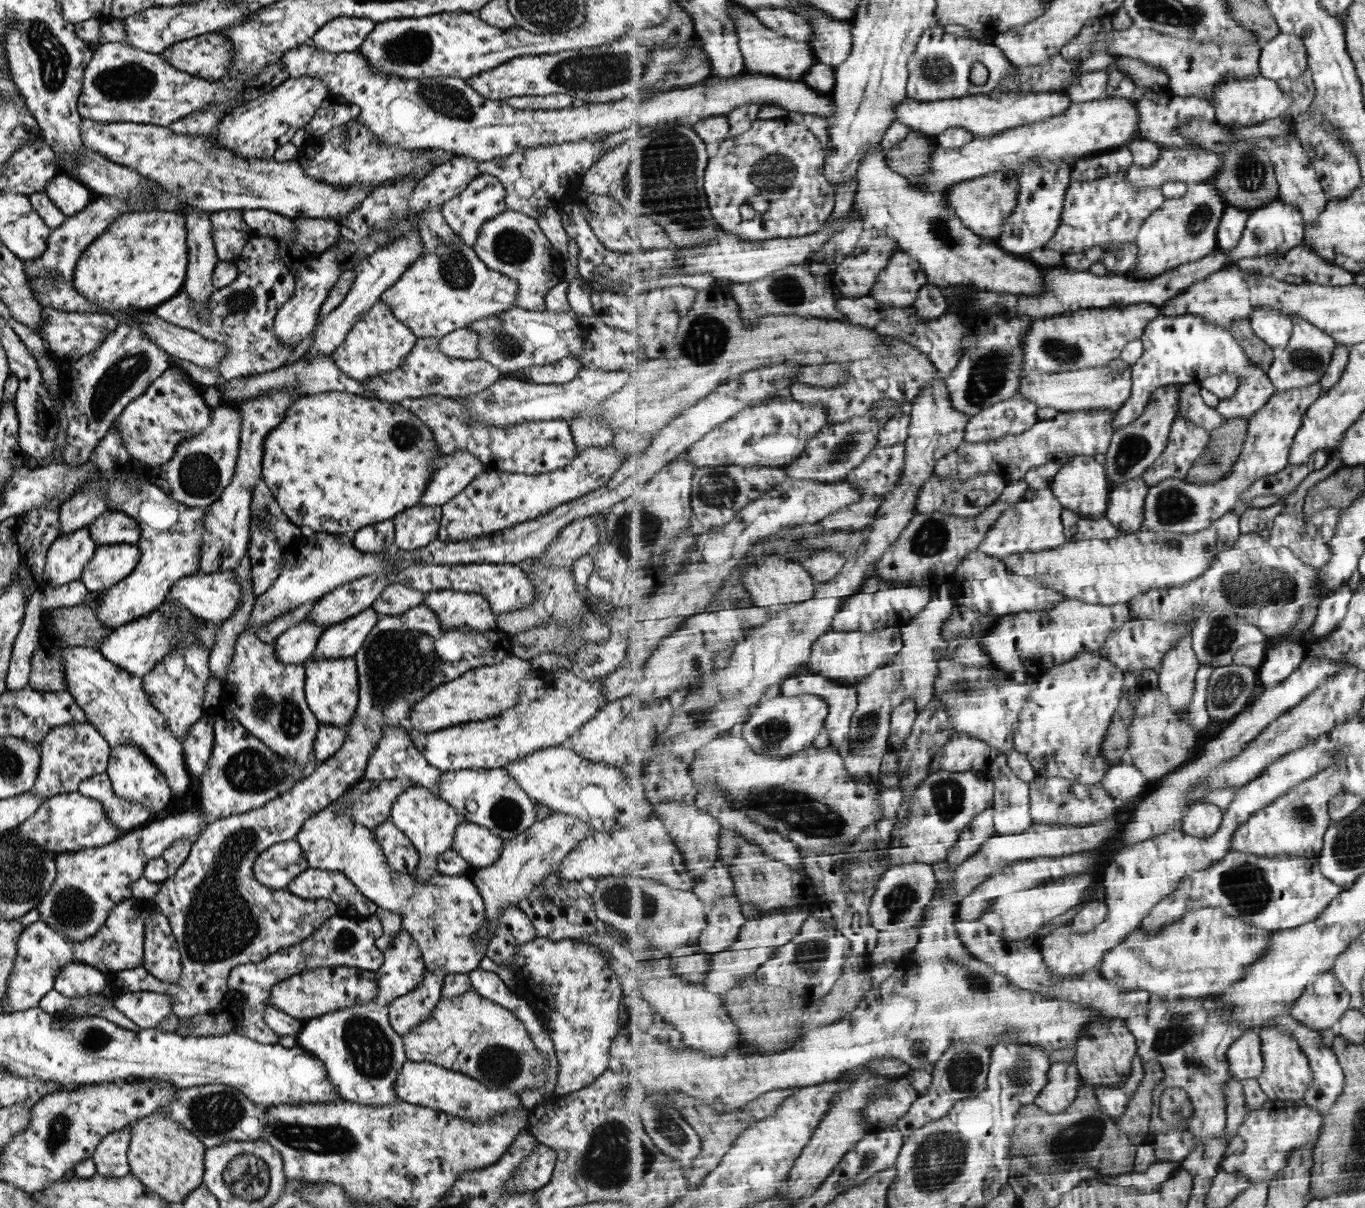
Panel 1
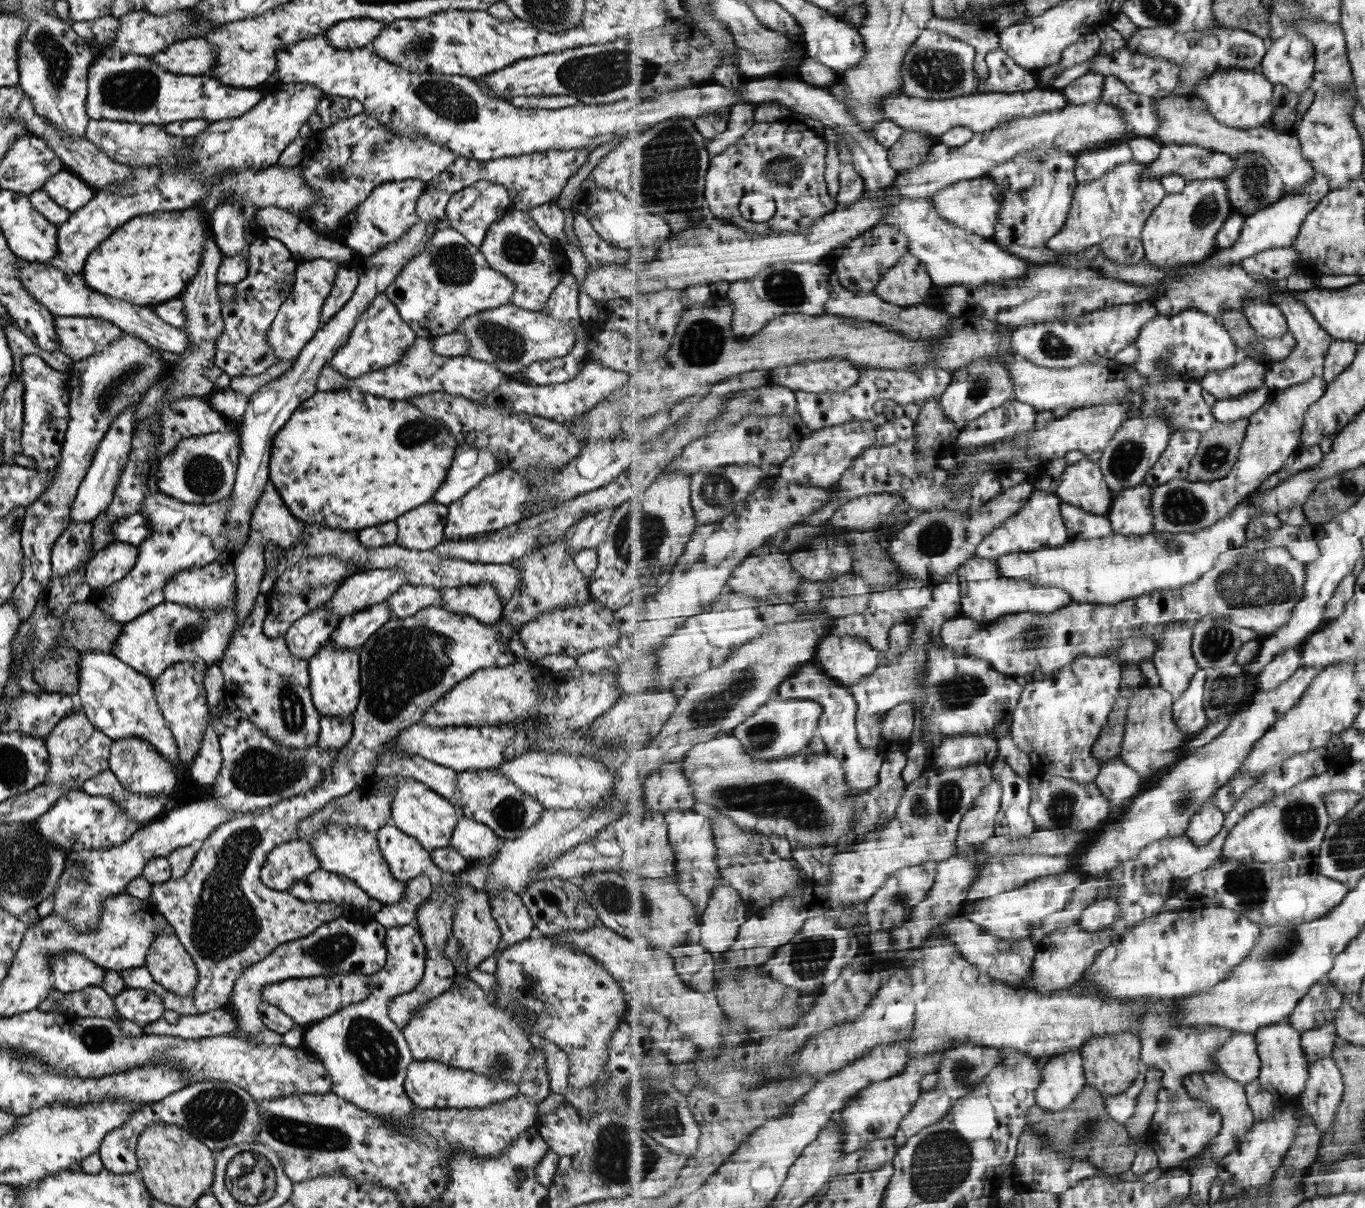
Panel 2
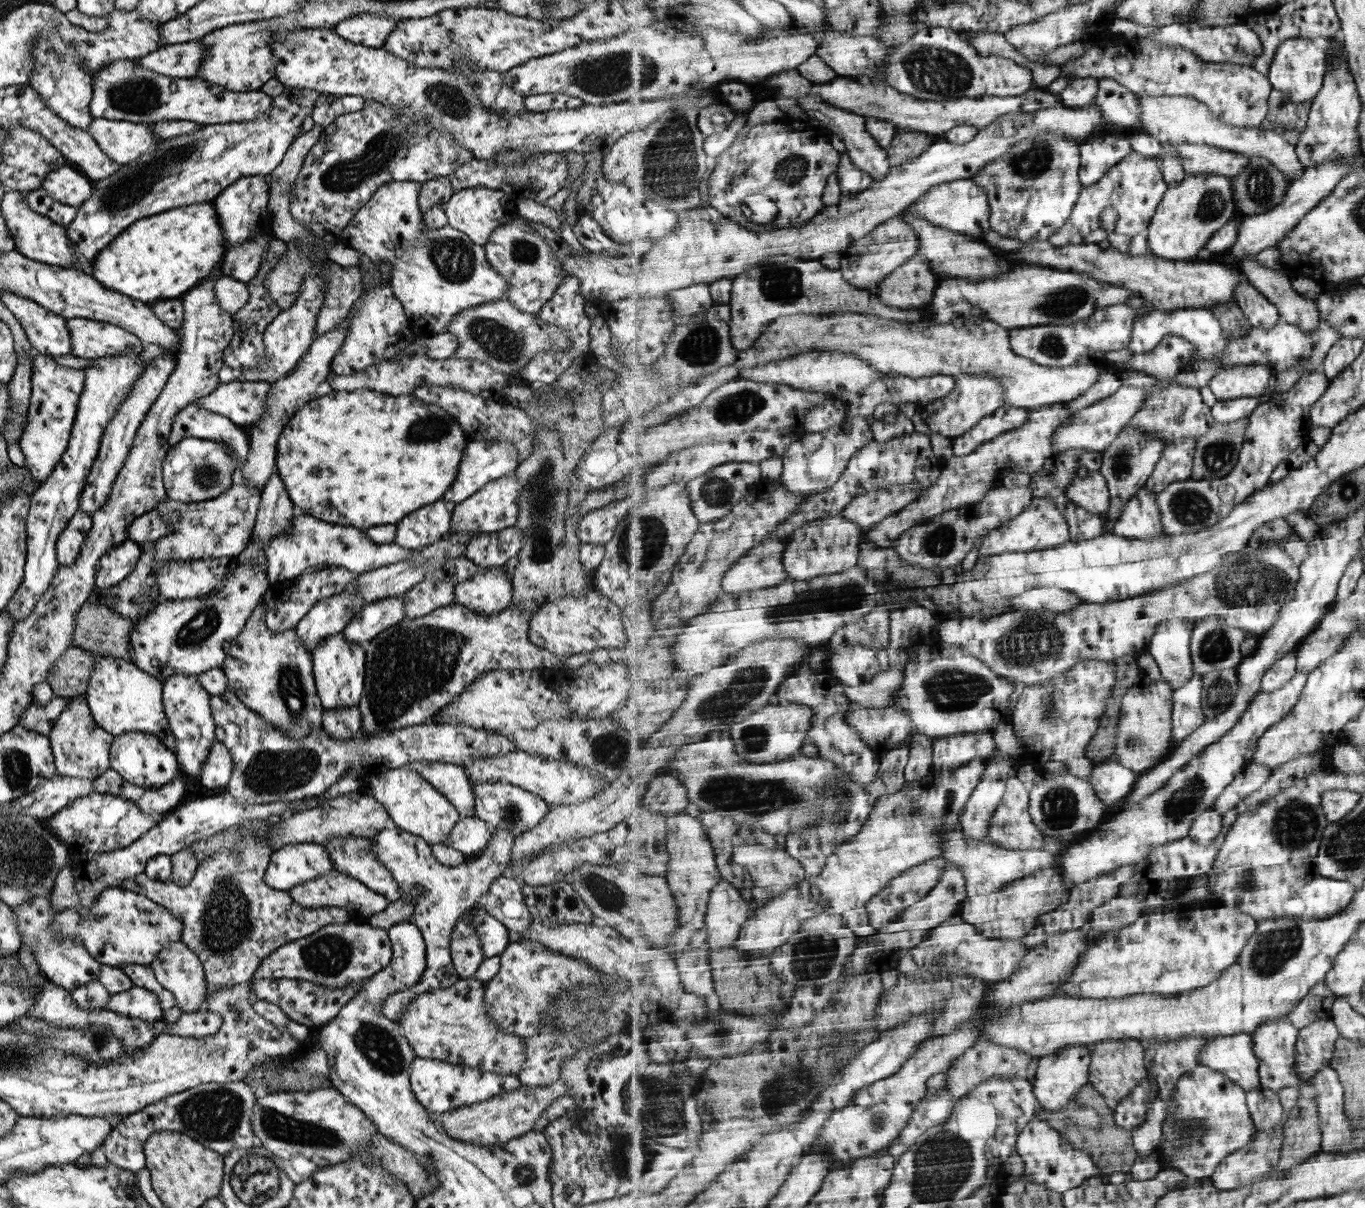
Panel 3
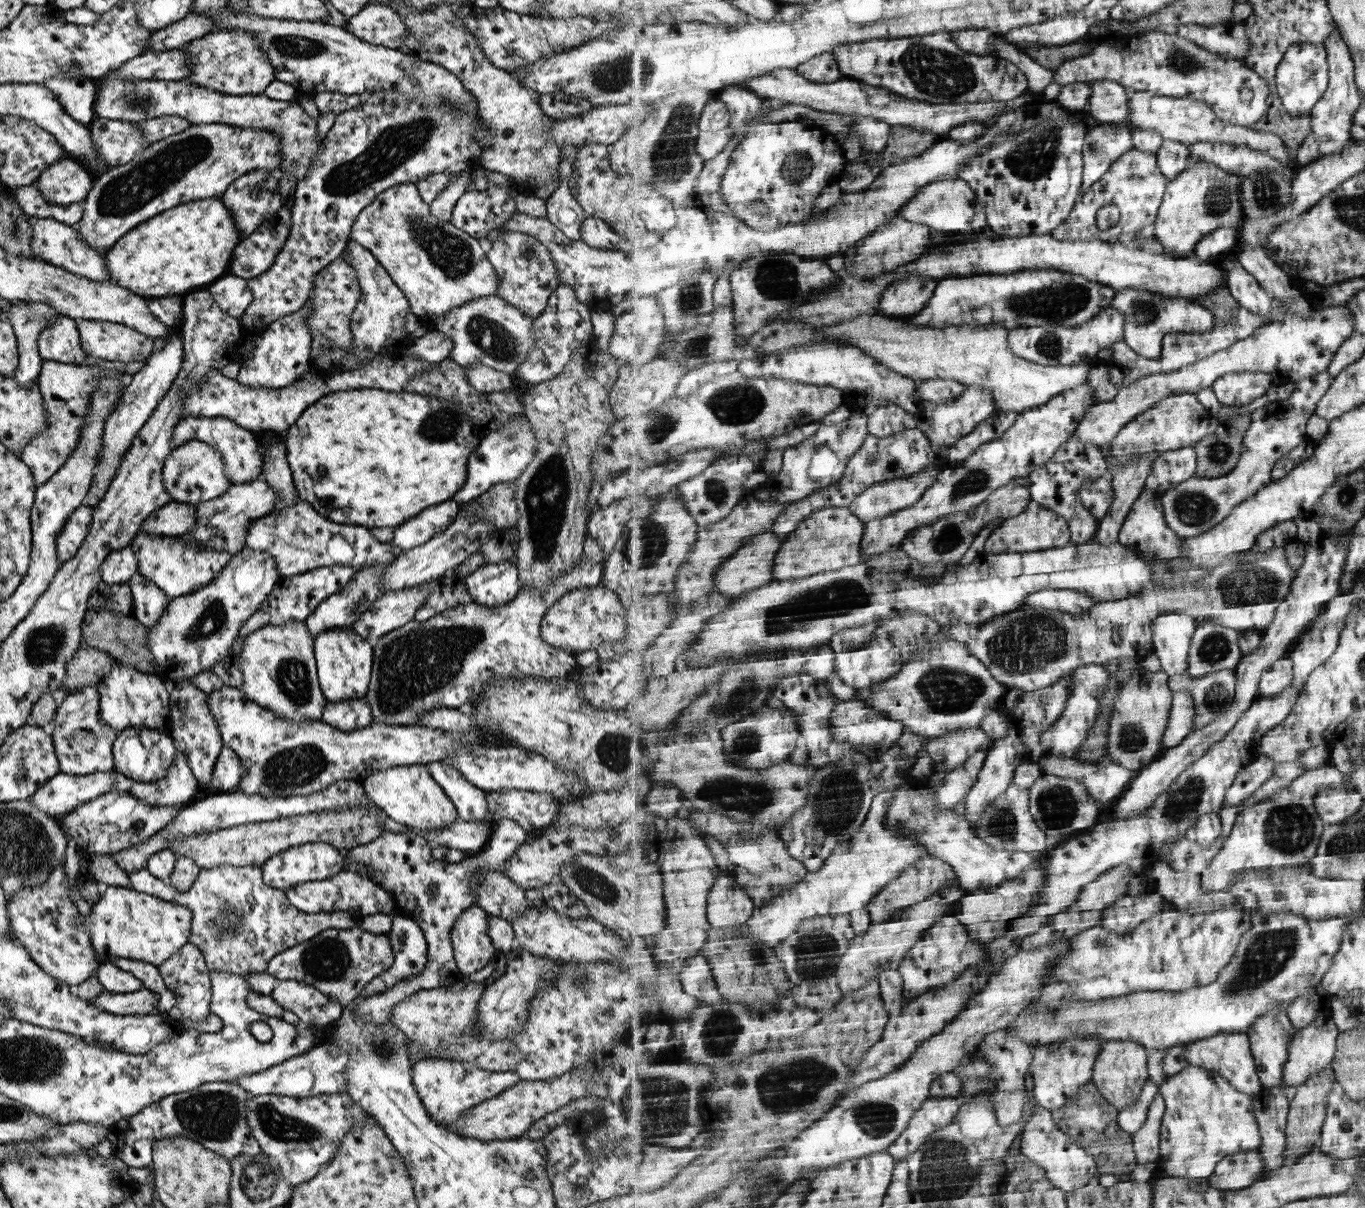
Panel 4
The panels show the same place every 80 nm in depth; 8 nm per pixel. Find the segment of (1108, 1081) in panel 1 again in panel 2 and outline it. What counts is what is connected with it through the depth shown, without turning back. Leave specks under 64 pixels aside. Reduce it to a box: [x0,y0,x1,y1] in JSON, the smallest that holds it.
[1081,1031,1145,1095]

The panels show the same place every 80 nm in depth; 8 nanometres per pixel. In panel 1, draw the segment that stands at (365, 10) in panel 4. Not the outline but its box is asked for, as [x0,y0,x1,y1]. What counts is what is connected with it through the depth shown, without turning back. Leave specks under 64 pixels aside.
[311,18,374,53]

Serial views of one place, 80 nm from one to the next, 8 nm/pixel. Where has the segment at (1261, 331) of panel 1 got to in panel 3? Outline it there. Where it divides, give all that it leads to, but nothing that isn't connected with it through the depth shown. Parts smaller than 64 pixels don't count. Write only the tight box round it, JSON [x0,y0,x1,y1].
[1236,278,1283,328]

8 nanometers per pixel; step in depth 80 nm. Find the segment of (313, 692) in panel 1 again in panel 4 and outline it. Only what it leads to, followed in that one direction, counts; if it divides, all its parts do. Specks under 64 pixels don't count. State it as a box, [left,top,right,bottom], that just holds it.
[312,626,373,702]

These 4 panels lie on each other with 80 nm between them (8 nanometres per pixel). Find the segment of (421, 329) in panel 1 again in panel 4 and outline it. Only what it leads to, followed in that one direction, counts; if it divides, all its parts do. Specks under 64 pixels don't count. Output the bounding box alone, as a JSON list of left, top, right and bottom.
[348,184,498,329]

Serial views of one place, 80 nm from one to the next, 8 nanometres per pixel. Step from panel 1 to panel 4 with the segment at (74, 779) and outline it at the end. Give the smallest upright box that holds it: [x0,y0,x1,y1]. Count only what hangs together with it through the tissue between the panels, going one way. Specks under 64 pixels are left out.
[50,685,116,775]

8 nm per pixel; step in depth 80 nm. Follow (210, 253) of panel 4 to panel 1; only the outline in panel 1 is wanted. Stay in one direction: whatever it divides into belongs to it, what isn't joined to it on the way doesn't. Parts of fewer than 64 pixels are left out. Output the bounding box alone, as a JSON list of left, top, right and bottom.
[72,211,186,309]

